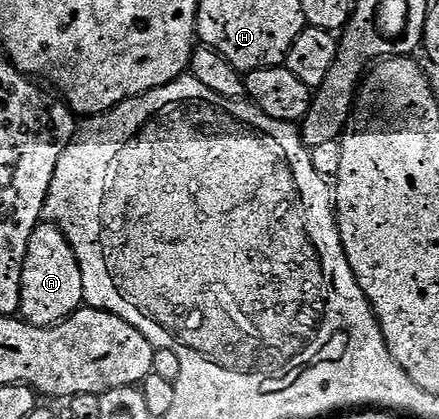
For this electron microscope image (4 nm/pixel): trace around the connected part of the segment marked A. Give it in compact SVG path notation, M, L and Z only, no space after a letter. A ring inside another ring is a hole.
M55 224L37 225L28 244L28 254L20 280L19 316L30 325L51 327L71 317L83 305L82 271L72 245Z

